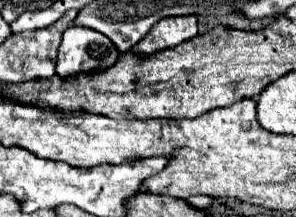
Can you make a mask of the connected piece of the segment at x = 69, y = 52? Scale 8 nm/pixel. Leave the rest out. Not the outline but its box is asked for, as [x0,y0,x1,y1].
[56,26,118,76]

